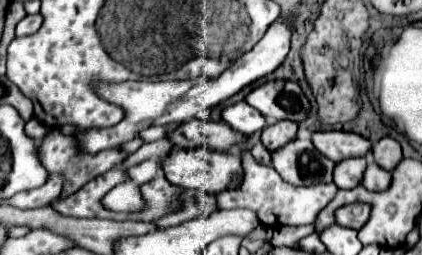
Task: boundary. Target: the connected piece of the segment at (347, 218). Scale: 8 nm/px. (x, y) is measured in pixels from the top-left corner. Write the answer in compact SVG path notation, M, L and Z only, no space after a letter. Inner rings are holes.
M352 203L352 205L344 205L336 211L336 223L342 227L350 227L350 229L360 229L370 217L370 205L366 203Z

